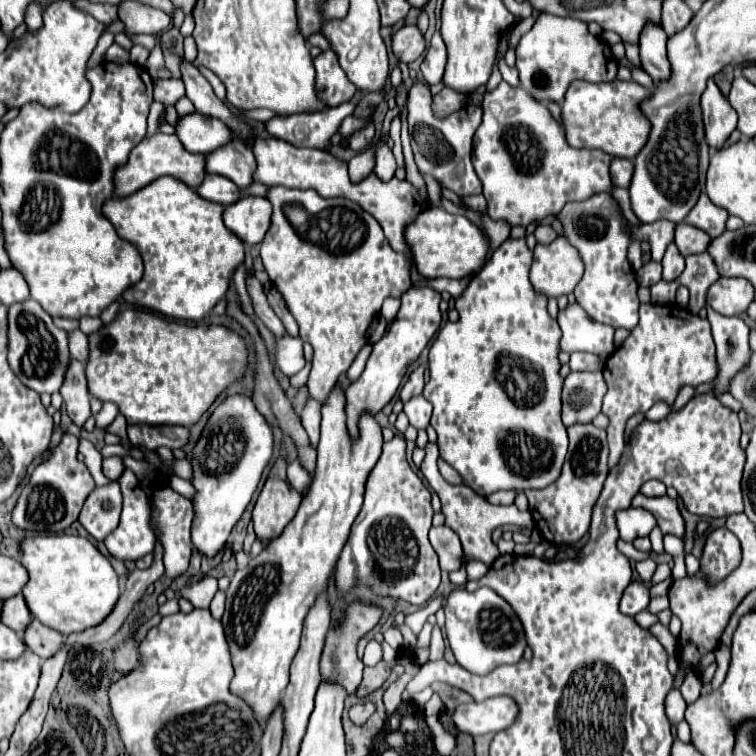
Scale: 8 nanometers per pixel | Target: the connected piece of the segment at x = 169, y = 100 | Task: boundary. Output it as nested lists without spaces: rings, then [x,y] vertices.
[[[160,79],[154,83],[154,99],[164,105],[174,105],[184,95],[182,79]]]

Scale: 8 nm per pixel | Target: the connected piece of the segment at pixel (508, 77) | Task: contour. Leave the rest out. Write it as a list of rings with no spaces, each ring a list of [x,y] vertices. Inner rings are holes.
[[[500,59],[500,61],[498,61],[498,69],[500,69],[502,79],[504,79],[506,83],[510,83],[510,85],[514,85],[514,87],[518,85],[518,71],[516,71],[514,67],[508,67],[504,59]]]

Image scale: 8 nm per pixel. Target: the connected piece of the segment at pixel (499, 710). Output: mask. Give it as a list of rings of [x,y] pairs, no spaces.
[[[490,697],[482,703],[464,703],[454,709],[452,721],[458,731],[468,735],[498,733],[514,721],[518,715],[518,705],[510,697]]]

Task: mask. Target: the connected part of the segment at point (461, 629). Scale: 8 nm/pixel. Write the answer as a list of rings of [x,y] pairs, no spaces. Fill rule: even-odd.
[[[480,587],[474,593],[468,593],[466,589],[454,589],[446,599],[444,613],[448,645],[458,665],[462,665],[466,671],[486,675],[500,665],[512,665],[522,659],[522,651],[526,647],[522,623],[514,615],[512,607],[488,587]]]

